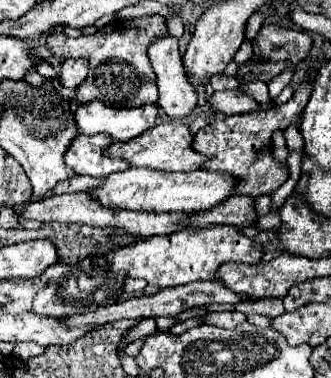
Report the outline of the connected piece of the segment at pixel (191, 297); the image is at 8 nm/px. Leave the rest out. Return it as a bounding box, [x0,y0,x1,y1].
[61,281,243,327]

